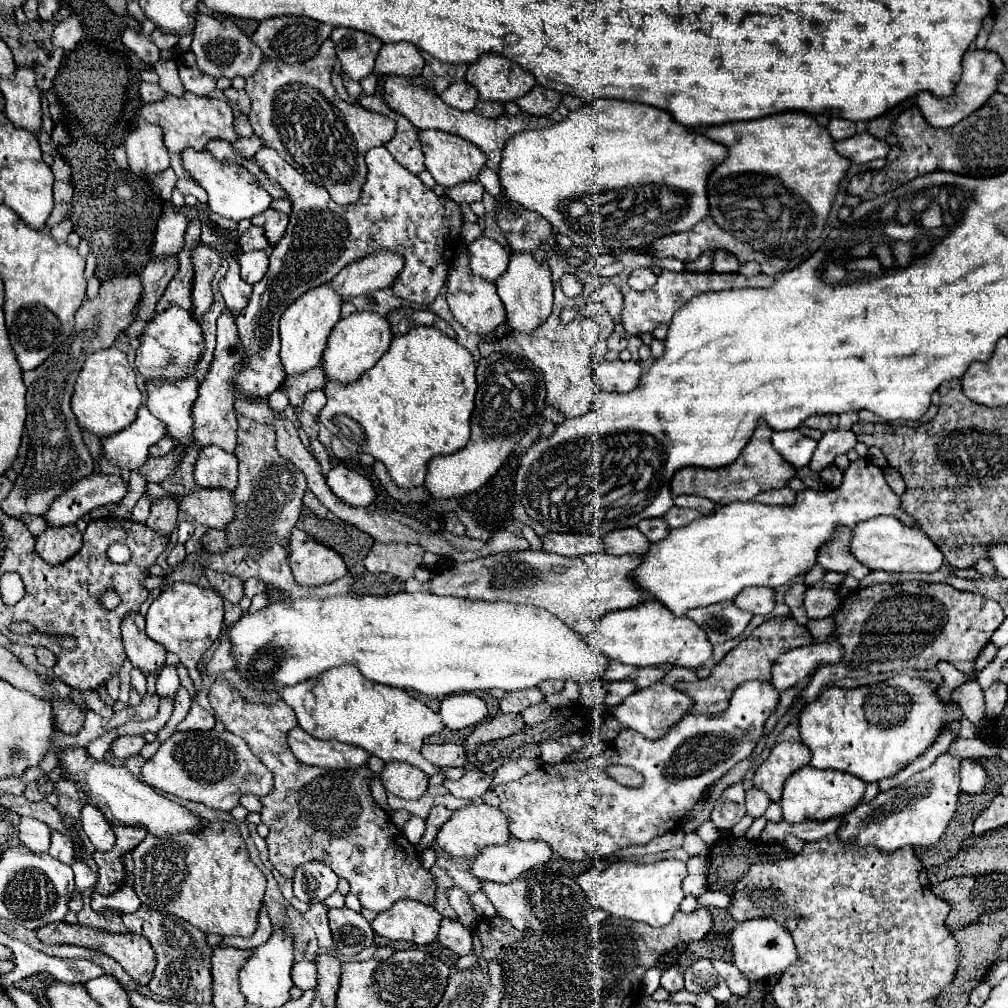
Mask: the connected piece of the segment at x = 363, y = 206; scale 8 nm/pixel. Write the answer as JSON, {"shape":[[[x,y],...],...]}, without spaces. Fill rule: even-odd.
{"shape":[[[386,146],[372,148],[366,154],[368,178],[362,196],[358,204],[346,206],[344,212],[336,212],[338,206],[330,200],[330,194],[322,186],[308,182],[276,150],[262,148],[254,160],[282,186],[292,202],[290,224],[270,252],[268,274],[254,286],[248,306],[236,316],[244,352],[232,388],[236,398],[260,400],[268,398],[284,382],[284,370],[280,370],[278,358],[278,320],[296,298],[310,288],[330,282],[348,264],[368,254],[390,250],[404,258],[404,268],[390,284],[390,290],[410,302],[432,304],[448,278],[448,268],[464,226],[464,212],[458,202],[448,196],[436,196],[418,176],[400,168]]]}

